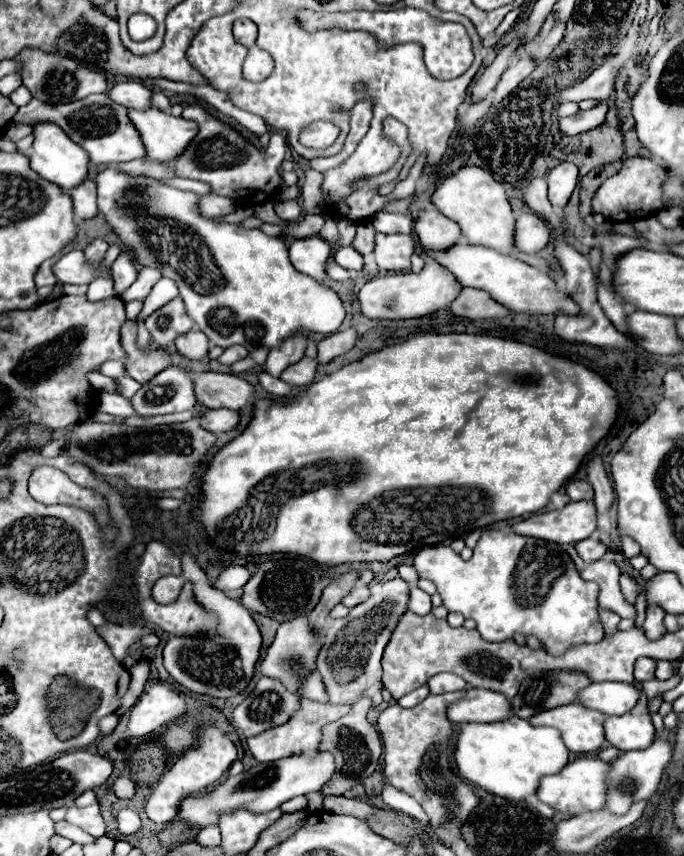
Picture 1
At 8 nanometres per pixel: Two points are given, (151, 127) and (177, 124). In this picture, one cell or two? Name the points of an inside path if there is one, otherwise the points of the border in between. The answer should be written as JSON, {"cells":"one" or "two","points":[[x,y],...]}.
{"cells":"one","points":[[164,126]]}

